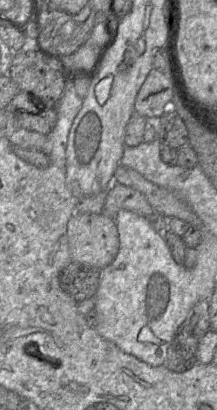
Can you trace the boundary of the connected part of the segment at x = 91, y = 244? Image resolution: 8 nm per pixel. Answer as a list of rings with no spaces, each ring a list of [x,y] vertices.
[[[75,212],[67,223],[67,238],[71,260],[87,266],[103,269],[118,253],[115,221],[102,213]]]

